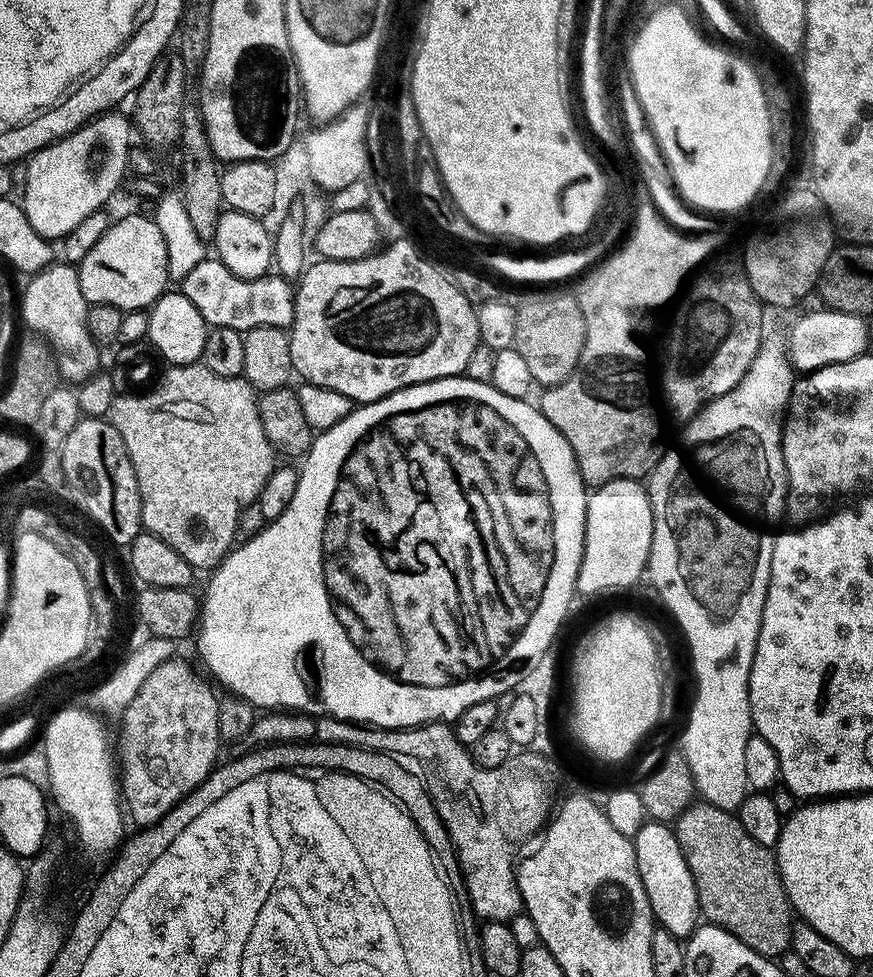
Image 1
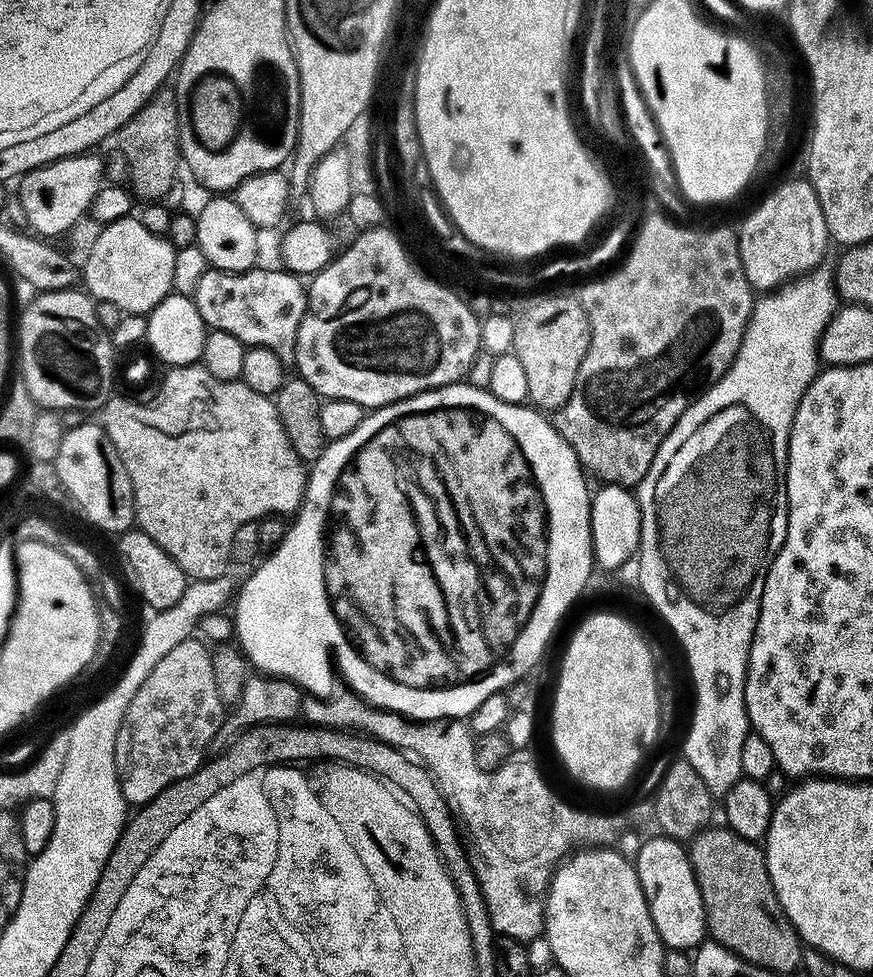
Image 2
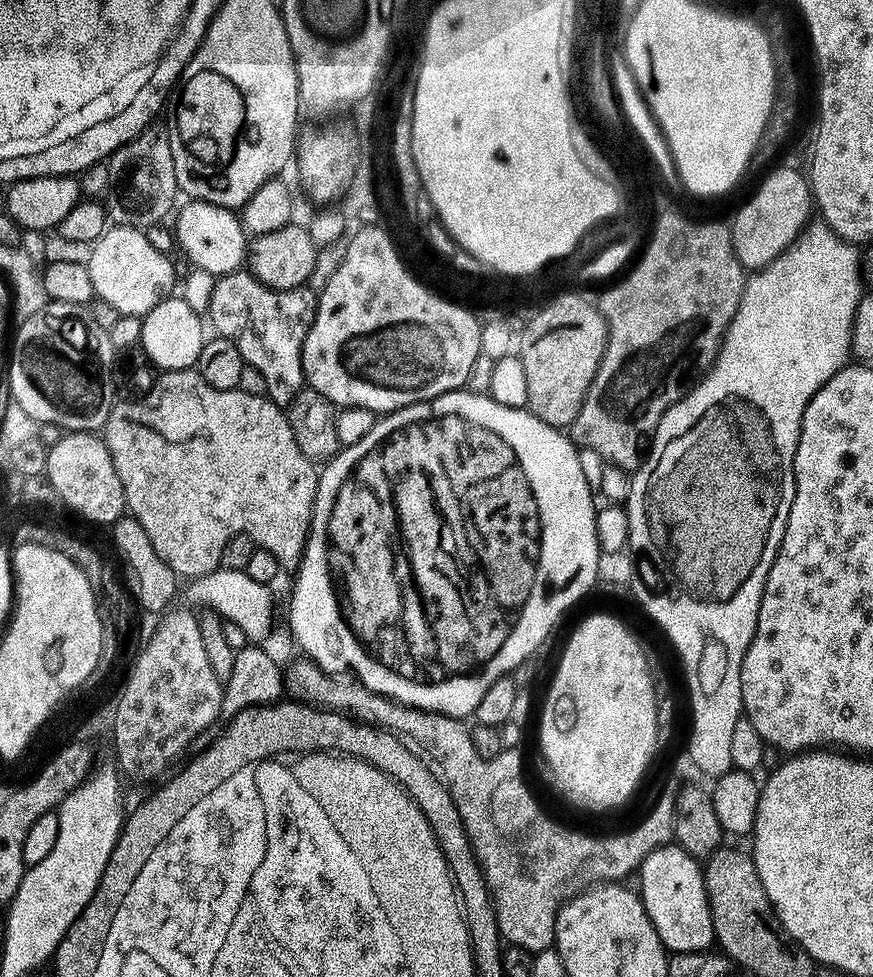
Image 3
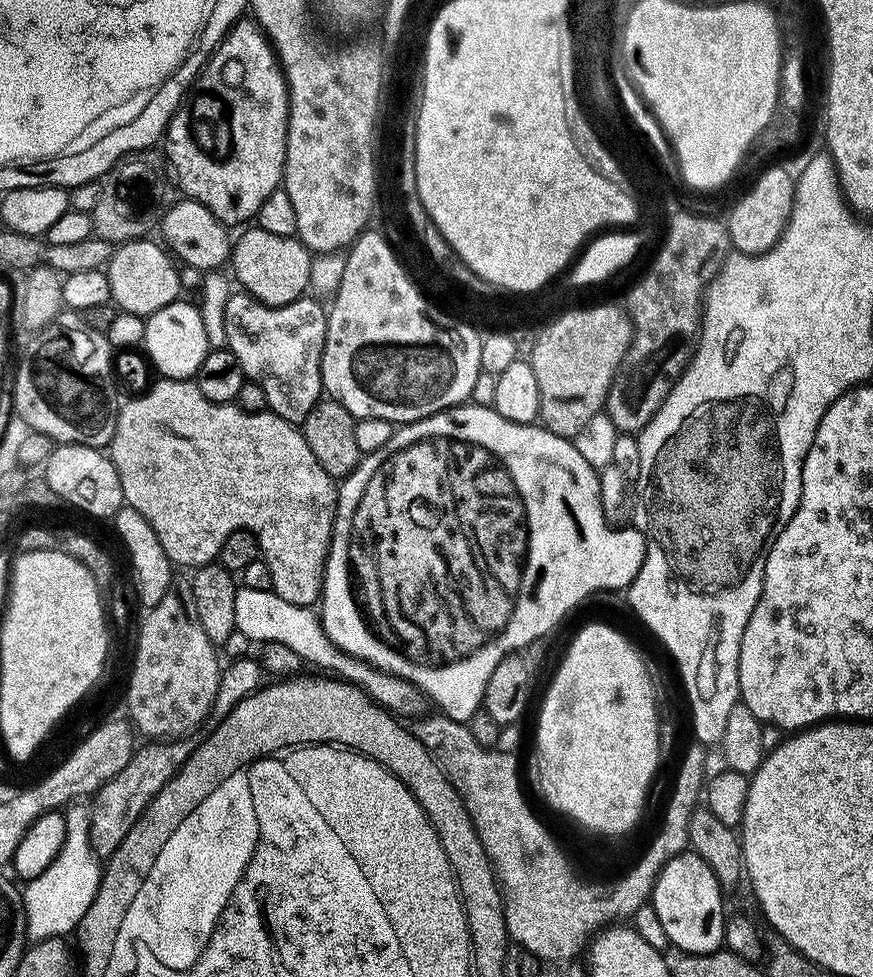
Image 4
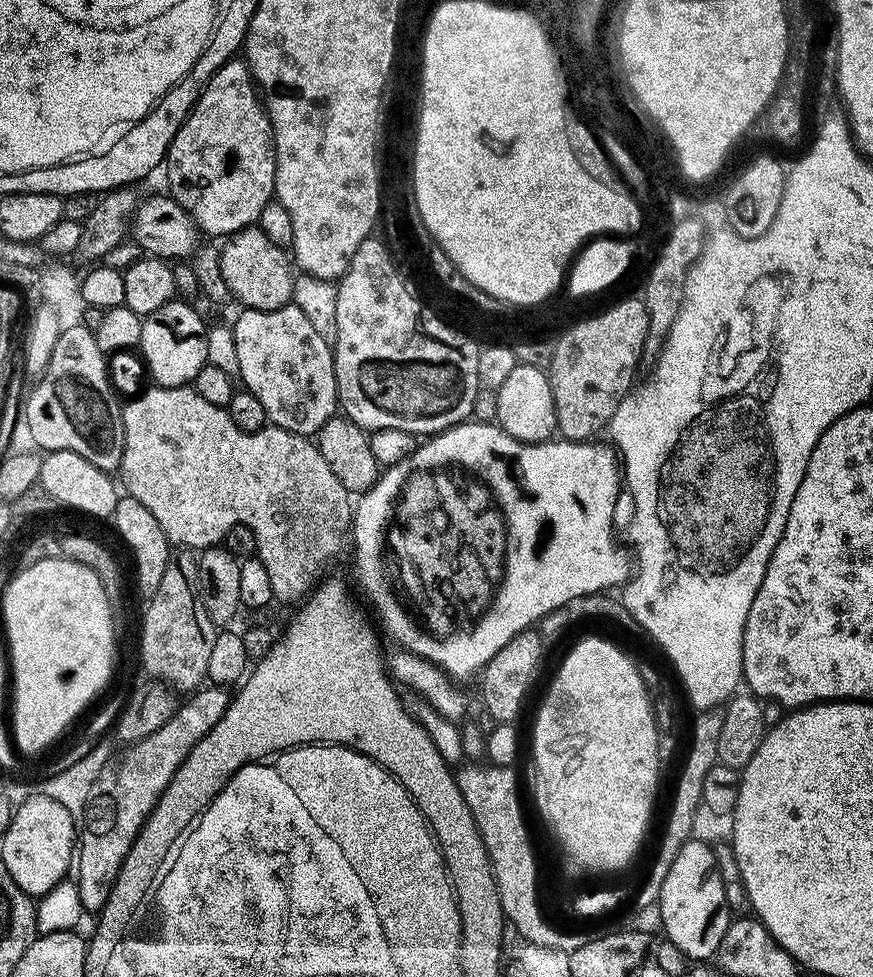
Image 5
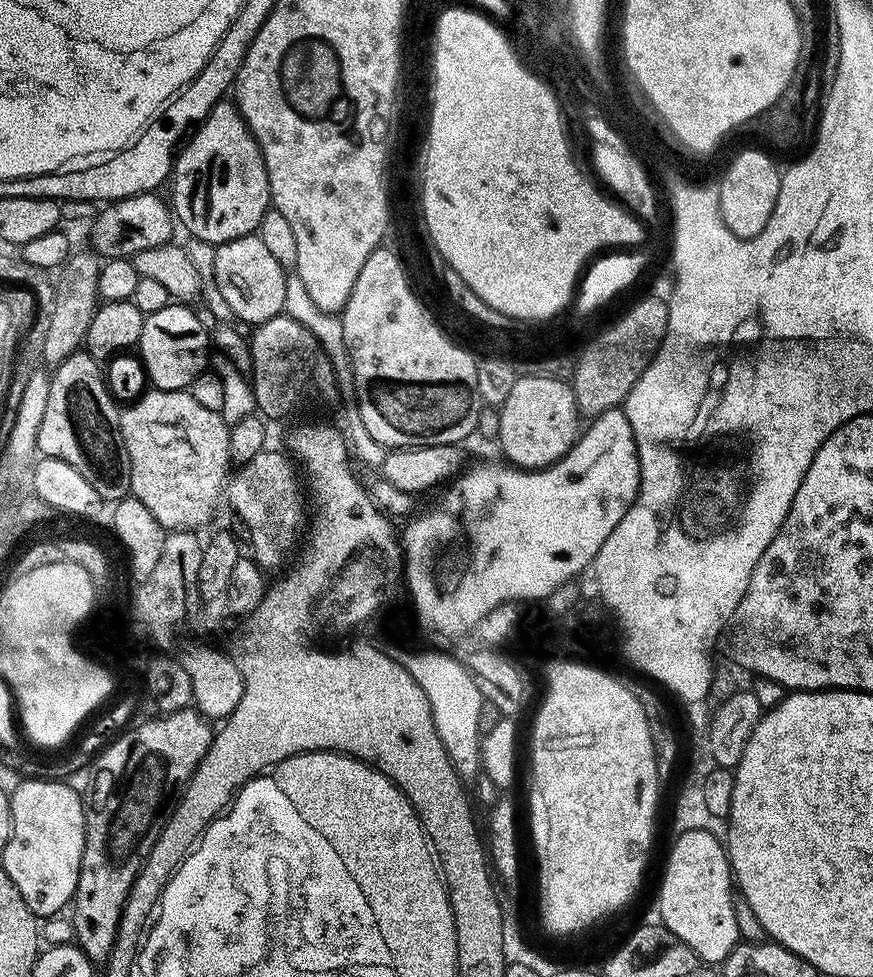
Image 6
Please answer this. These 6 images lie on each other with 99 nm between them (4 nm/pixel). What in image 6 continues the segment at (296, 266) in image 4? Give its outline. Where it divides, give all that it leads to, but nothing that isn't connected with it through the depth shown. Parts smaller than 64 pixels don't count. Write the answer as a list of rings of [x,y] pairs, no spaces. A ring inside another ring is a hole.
[[[259,234],[234,238],[215,247],[213,278],[237,321],[245,320],[249,326],[255,326],[264,324],[285,311],[289,273],[270,255],[270,250],[264,245]]]

